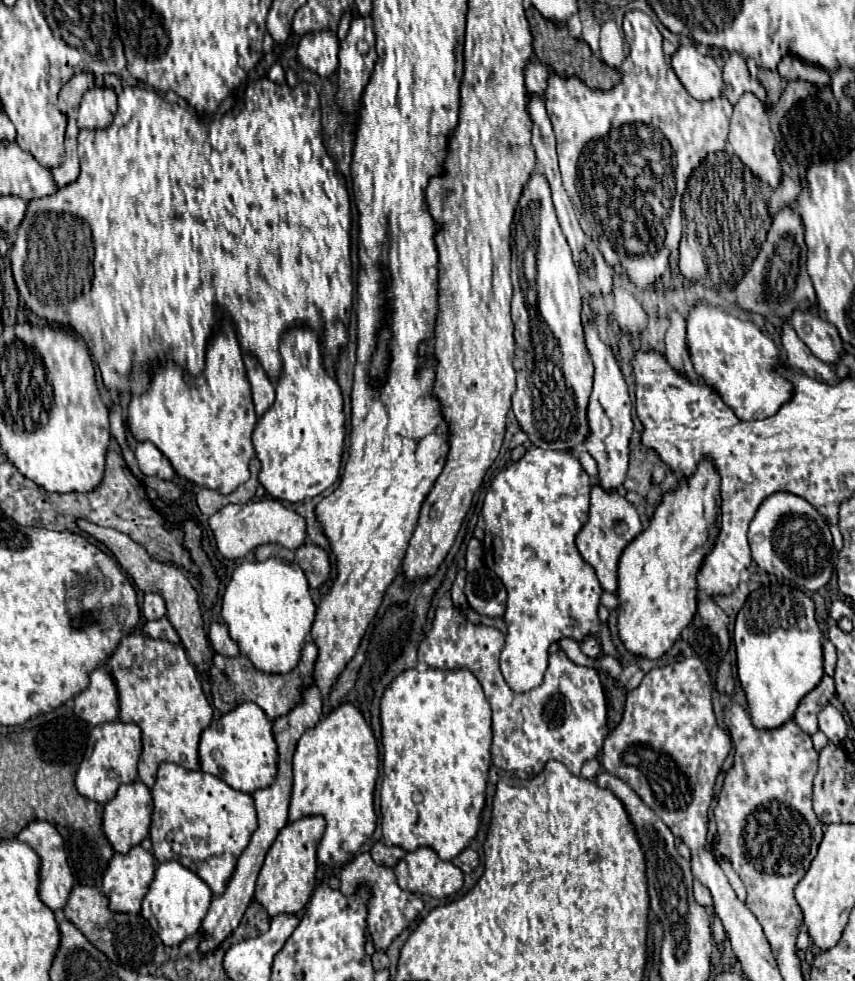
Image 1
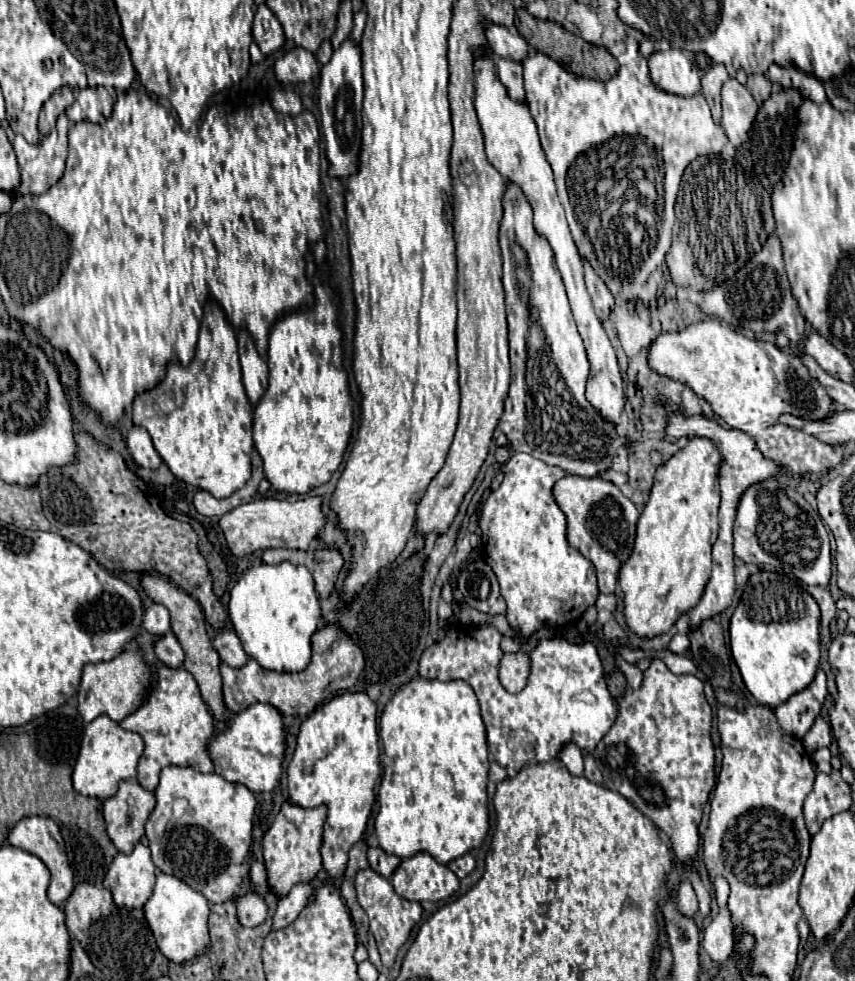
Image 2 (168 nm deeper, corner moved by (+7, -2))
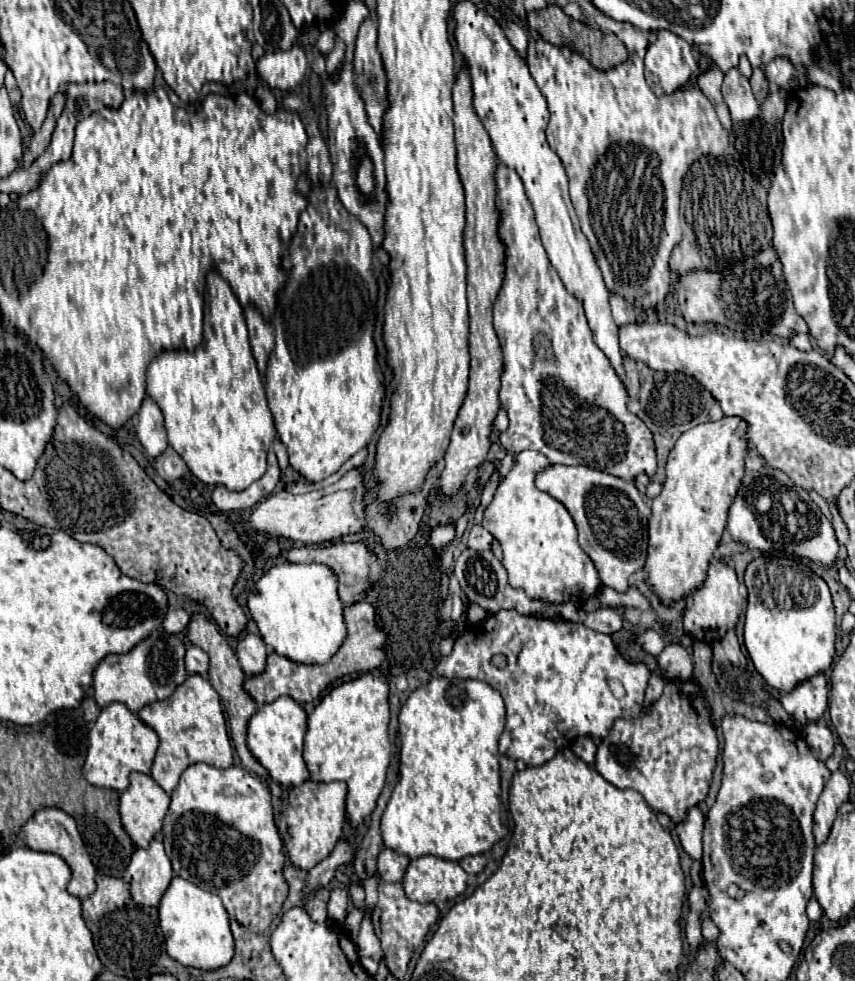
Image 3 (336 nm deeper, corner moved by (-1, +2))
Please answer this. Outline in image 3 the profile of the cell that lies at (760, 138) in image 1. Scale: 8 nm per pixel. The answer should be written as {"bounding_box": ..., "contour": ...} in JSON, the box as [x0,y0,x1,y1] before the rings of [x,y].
{"bounding_box":[723,68,759,122],"contour":[[[729,68],[723,78],[723,98],[735,122],[753,120],[759,114],[759,104],[751,92],[749,80],[737,68]]]}

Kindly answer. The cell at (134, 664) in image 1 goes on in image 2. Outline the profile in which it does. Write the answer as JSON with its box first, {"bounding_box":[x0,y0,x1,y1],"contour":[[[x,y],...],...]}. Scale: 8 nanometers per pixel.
{"bounding_box":[119,664,213,792],"contour":[[[165,664],[155,668],[157,680],[151,684],[143,704],[119,722],[125,730],[139,732],[145,742],[137,766],[137,780],[149,792],[159,784],[159,770],[171,764],[191,766],[197,772],[213,772],[213,764],[205,750],[205,742],[213,736],[213,718],[207,714],[207,704],[201,700],[195,678],[185,668],[169,668]]]}

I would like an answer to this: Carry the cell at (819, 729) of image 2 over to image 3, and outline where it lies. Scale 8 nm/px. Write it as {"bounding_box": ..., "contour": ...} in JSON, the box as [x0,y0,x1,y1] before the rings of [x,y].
{"bounding_box":[805,722,835,762],"contour":[[[817,722],[807,724],[805,726],[805,742],[817,760],[825,762],[827,758],[831,758],[835,740],[833,740],[831,730],[825,724],[817,724]]]}

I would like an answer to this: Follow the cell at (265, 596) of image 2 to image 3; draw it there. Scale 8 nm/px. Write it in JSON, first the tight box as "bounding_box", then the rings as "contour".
{"bounding_box":[249,564,347,664],"contour":[[[279,564],[253,586],[249,612],[269,648],[301,664],[325,664],[347,634],[343,602],[337,594],[337,576],[323,564]]]}

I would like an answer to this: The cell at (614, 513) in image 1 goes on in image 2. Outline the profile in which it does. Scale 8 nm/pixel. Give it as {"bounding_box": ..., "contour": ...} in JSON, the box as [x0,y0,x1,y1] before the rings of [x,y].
{"bounding_box":[553,476,639,594],"contour":[[[565,476],[555,488],[553,496],[559,508],[567,516],[567,540],[579,550],[585,558],[589,558],[597,570],[599,590],[603,594],[611,594],[617,588],[617,572],[621,564],[629,558],[633,540],[635,540],[635,524],[639,518],[639,510],[635,504],[621,494],[621,490],[599,476],[583,478],[583,476]]]}

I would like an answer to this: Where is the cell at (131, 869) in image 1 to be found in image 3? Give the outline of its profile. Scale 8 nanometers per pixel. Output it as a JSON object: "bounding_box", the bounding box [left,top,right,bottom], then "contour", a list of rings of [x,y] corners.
{"bounding_box":[123,840,173,906],"contour":[[[151,840],[149,848],[137,848],[131,856],[131,862],[123,876],[131,884],[131,896],[141,906],[159,906],[165,890],[169,888],[169,882],[173,880],[173,868],[171,860],[165,854],[165,848],[159,840]]]}

